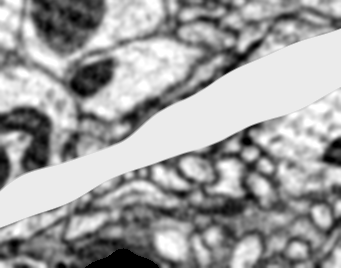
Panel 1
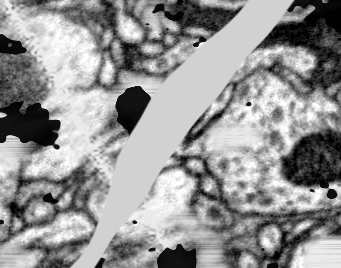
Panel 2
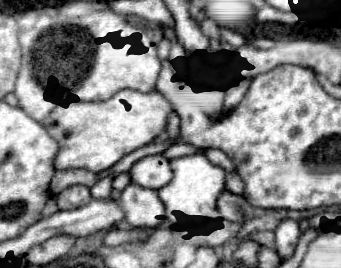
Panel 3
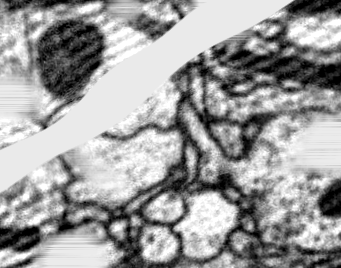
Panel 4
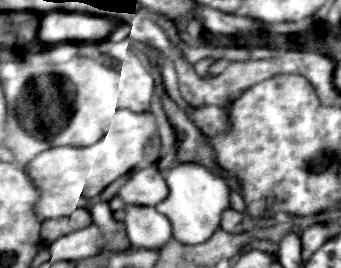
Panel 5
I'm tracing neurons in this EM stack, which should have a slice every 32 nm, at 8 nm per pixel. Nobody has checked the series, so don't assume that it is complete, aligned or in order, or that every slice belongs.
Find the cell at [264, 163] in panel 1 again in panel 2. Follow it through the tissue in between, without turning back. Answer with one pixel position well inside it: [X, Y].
[209, 187]

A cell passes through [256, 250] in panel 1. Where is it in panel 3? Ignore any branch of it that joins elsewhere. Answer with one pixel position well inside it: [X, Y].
[205, 264]

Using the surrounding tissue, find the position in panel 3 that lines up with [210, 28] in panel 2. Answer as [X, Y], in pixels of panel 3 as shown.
[267, 39]

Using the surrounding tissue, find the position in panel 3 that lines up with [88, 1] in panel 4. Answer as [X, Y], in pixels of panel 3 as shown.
[78, 2]

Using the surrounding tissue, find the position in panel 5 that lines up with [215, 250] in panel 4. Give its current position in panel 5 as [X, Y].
[207, 232]

